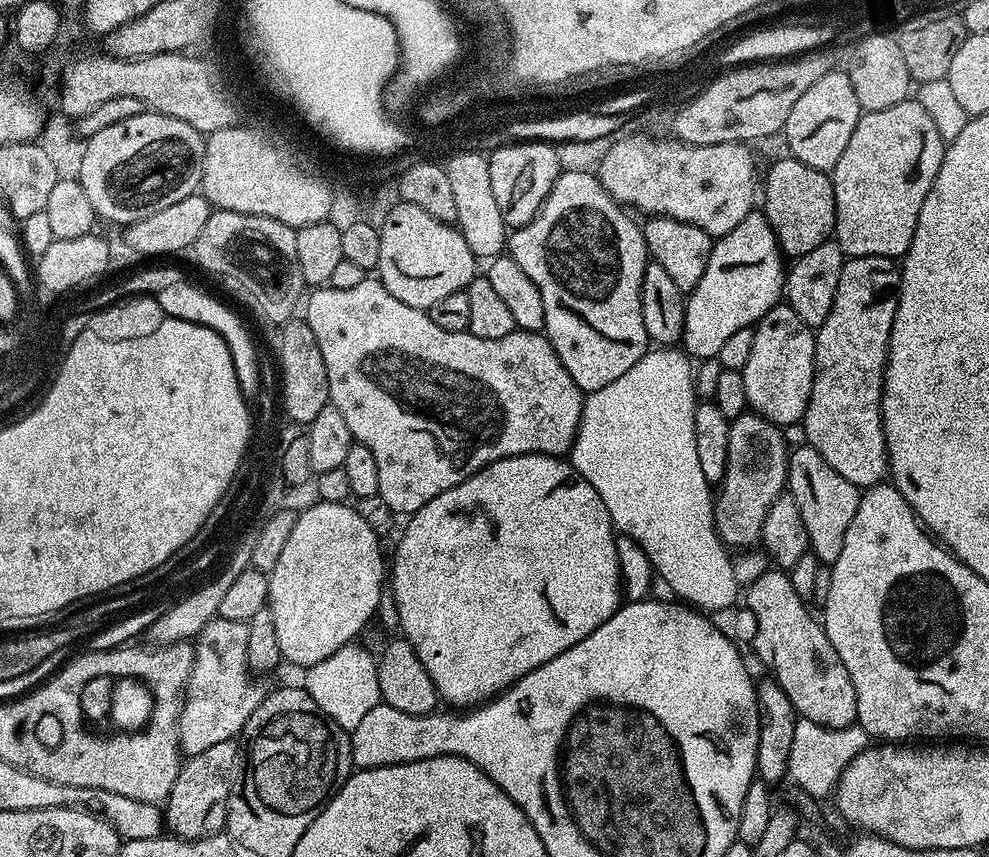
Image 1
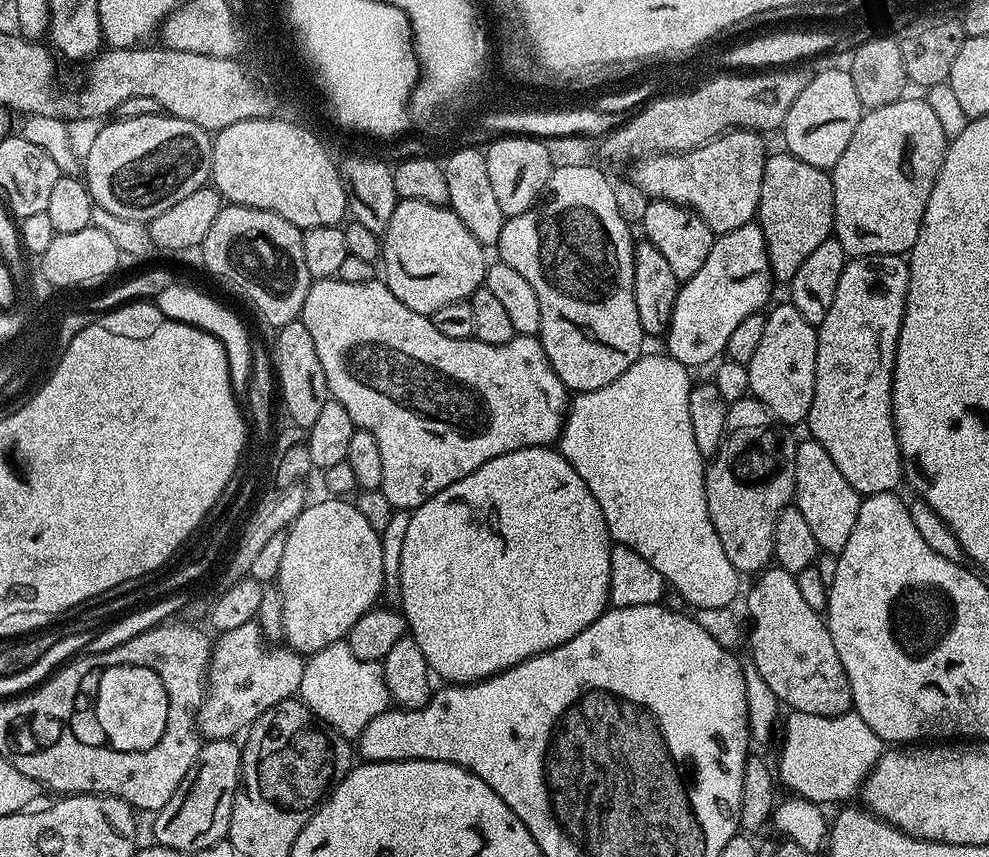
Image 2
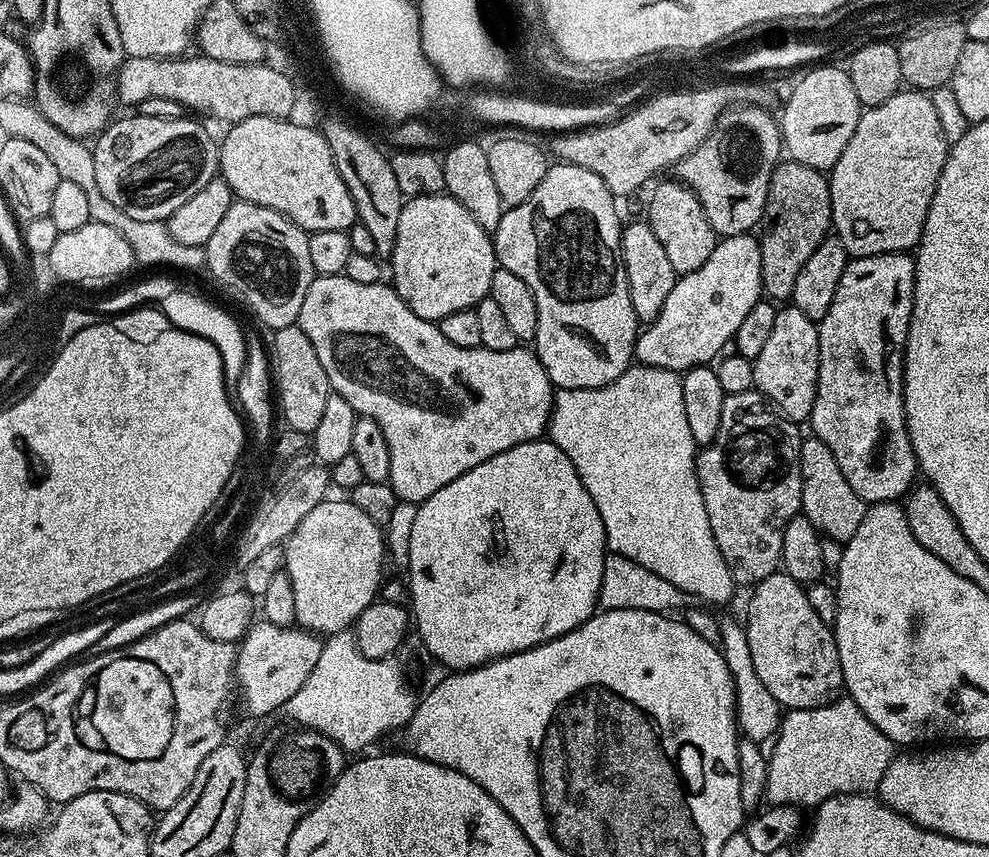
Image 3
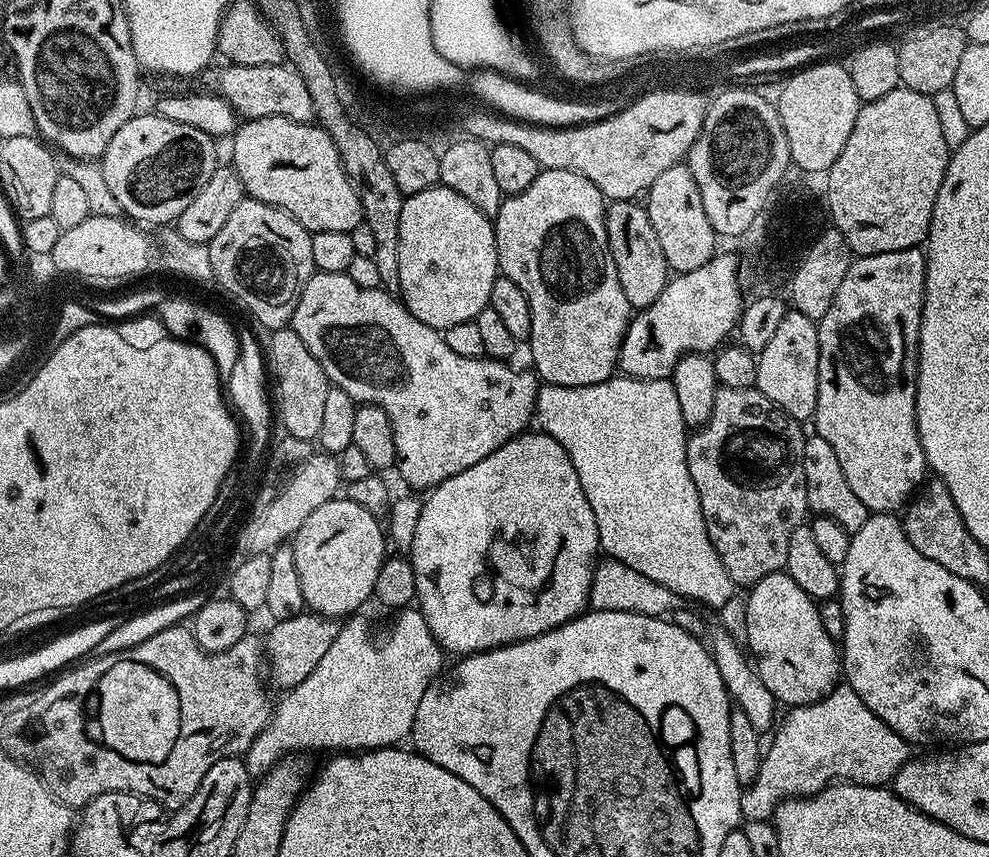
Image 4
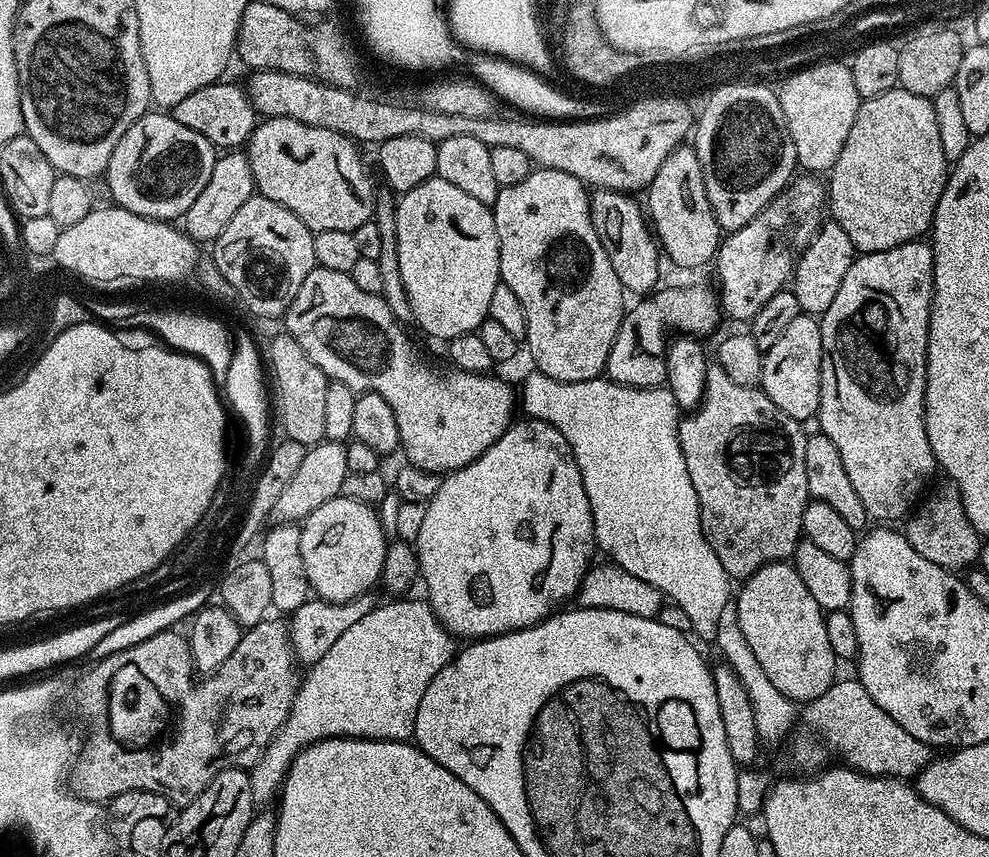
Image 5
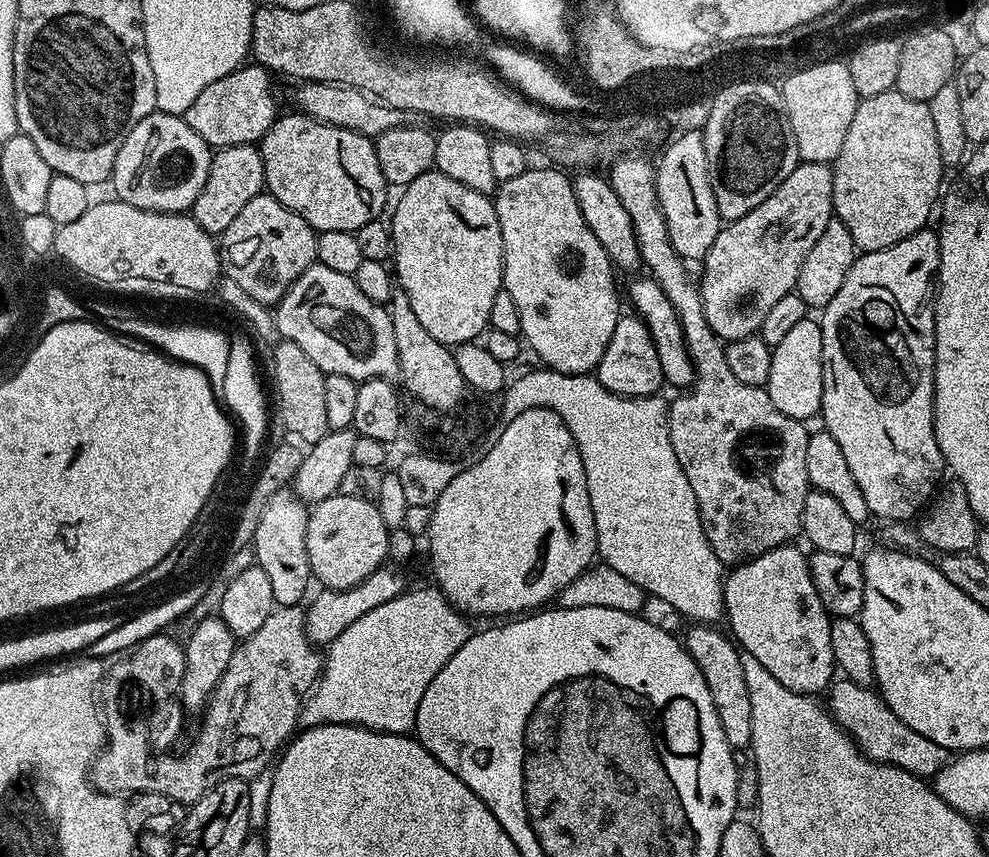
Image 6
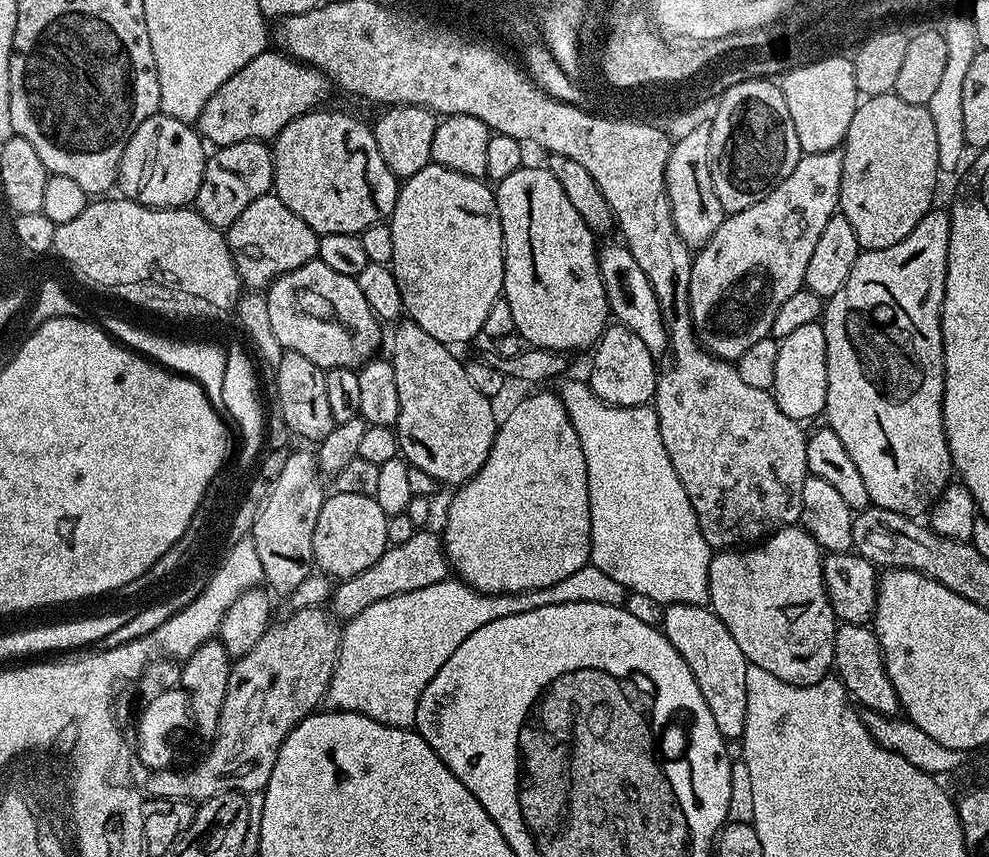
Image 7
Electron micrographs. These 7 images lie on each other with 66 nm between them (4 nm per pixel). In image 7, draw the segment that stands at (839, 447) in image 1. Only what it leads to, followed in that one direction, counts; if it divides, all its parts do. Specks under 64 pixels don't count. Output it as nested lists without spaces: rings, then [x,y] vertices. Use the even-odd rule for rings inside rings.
[[[933,210],[925,214],[922,222],[902,238],[894,246],[885,248],[869,248],[861,251],[860,257],[850,270],[850,278],[846,278],[846,286],[838,290],[838,294],[827,297],[824,305],[822,323],[826,334],[826,406],[823,415],[828,416],[827,427],[838,434],[842,446],[850,453],[854,466],[858,466],[858,474],[862,474],[862,482],[866,482],[866,494],[869,501],[877,508],[894,510],[903,516],[920,518],[925,515],[942,494],[954,476],[950,446],[946,442],[944,429],[944,351],[942,350],[942,302],[946,290],[946,266],[948,265],[948,247],[950,246],[951,215],[947,211]]]

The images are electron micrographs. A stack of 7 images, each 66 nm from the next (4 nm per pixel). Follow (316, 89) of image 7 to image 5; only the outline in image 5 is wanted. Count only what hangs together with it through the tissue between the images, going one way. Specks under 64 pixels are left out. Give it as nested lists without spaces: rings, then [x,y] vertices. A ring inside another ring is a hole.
[[[224,83],[207,84],[202,86],[202,90],[194,90],[194,94],[174,105],[170,114],[182,122],[182,126],[190,126],[190,130],[202,134],[202,138],[209,140],[218,150],[236,150],[247,145],[252,137],[258,123],[258,113],[241,85],[239,88],[236,84]]]

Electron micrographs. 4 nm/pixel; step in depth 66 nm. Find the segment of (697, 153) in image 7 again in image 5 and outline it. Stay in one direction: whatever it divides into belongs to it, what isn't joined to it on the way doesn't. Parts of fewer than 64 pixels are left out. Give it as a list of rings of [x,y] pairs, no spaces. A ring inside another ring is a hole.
[[[695,147],[676,148],[658,166],[651,184],[646,189],[648,204],[646,212],[650,217],[651,227],[663,255],[668,256],[680,268],[700,268],[703,264],[711,265],[720,248],[722,229],[714,218],[710,198],[706,198],[704,171],[698,162]]]

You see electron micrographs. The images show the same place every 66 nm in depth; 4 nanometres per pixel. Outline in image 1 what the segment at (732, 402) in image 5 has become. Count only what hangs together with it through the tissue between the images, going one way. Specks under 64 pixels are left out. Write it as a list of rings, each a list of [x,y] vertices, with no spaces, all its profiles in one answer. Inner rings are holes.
[[[751,410],[729,423],[726,470],[714,496],[716,533],[729,549],[748,550],[761,543],[766,514],[785,491],[790,444],[780,432],[777,425]]]

